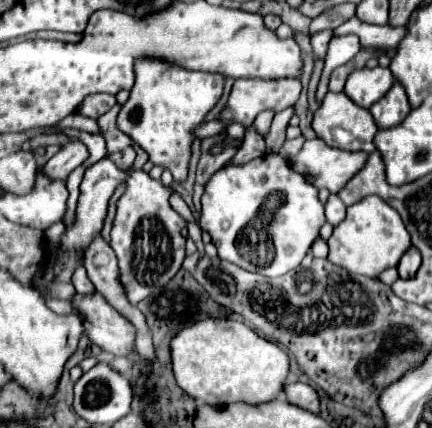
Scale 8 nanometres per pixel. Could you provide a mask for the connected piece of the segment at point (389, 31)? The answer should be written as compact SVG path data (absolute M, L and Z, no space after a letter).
M354 16L334 30L334 36L342 36L342 34L356 34L360 38L362 46L388 46L388 50L392 50L408 34L408 28L406 26L388 26L388 24L384 24L384 26L366 24Z

